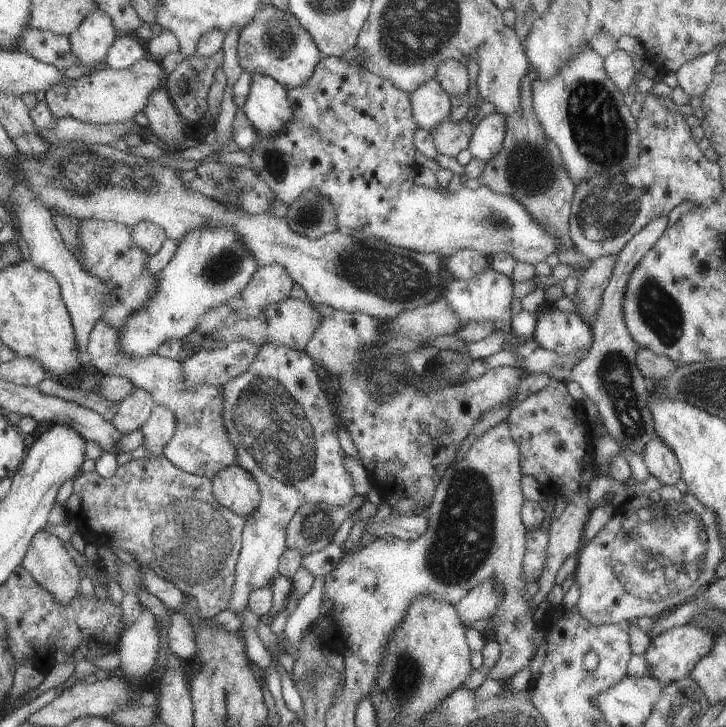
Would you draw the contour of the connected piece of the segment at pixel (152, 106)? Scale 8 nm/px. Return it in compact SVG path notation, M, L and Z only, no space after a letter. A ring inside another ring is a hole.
M156 87L152 90L151 95L148 96L147 103L144 105L143 113L149 123L147 127L149 132L169 146L178 147L178 149L175 148L174 150L179 150L189 145L189 142L183 137L182 119L176 112L175 106L172 105L171 98L168 96L165 88Z

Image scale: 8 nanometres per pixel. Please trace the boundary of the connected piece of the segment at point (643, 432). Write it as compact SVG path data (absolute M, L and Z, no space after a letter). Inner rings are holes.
M667 215L649 220L649 223L645 224L645 227L641 228L641 231L637 232L615 255L611 278L603 290L599 309L589 327L593 336L592 346L575 364L564 381L564 383L575 381L581 387L584 396L597 406L598 414L603 420L603 428L607 430L610 438L615 443L625 446L627 450L631 450L633 454L640 454L645 444L656 437L653 432L653 418L647 408L647 396L651 386L654 386L654 381L643 378L635 366L637 348L624 324L621 302L629 274L666 228Z

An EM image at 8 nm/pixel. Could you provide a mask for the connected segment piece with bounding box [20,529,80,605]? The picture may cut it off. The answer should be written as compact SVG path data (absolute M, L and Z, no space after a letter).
M40 530L32 537L20 565L61 605L79 592L79 569L58 538Z

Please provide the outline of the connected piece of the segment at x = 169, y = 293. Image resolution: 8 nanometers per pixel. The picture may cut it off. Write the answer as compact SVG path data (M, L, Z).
M208 227L188 233L177 242L171 260L157 274L157 288L147 300L147 306L129 314L123 328L116 331L117 346L129 358L155 355L163 342L180 340L197 331L205 314L229 302L231 296L237 296L256 270L257 264L249 248L245 248L230 229Z

